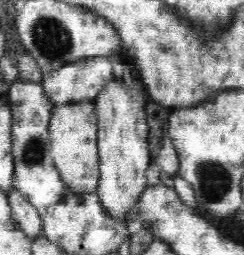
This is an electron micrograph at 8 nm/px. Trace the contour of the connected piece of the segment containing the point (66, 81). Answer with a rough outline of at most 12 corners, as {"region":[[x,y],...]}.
{"region":[[106,56],[44,71],[55,105],[94,102],[112,76]]}

